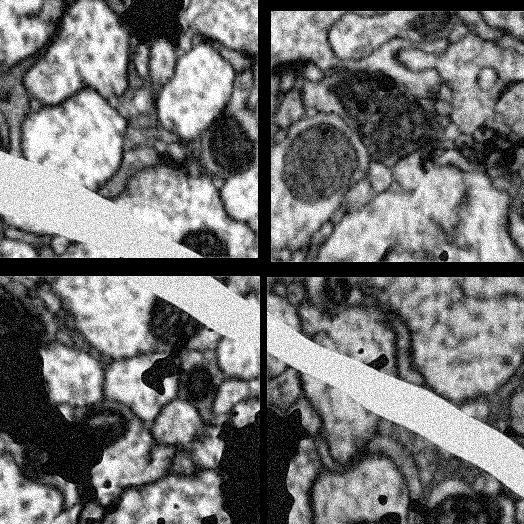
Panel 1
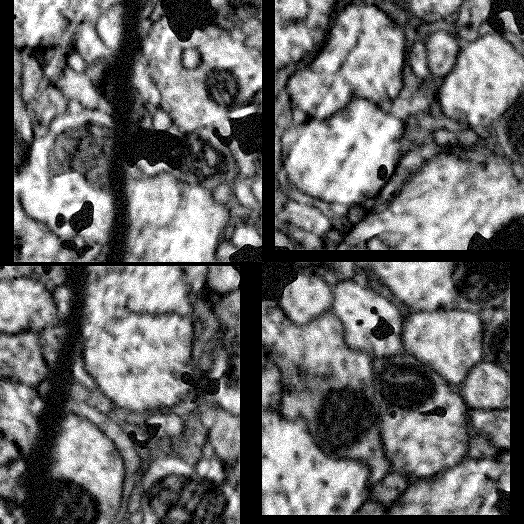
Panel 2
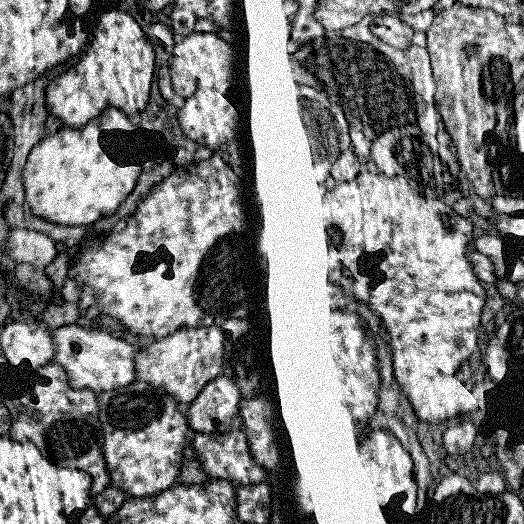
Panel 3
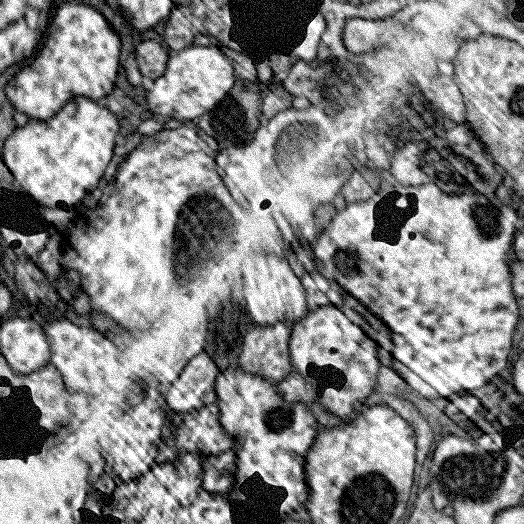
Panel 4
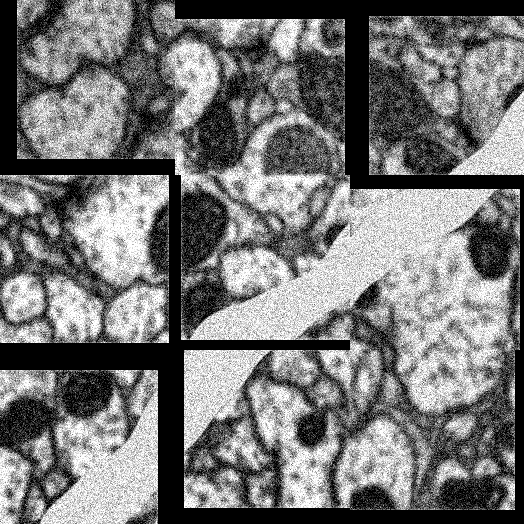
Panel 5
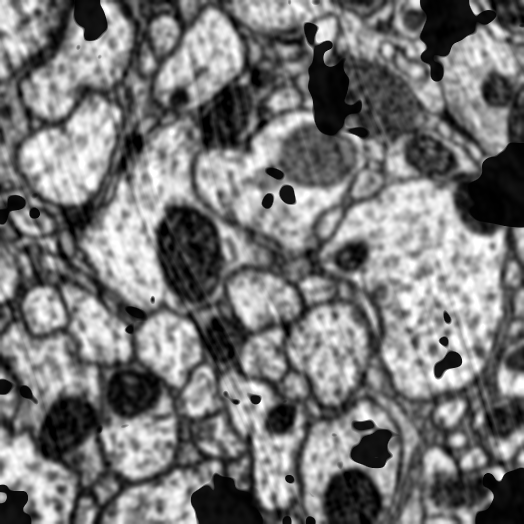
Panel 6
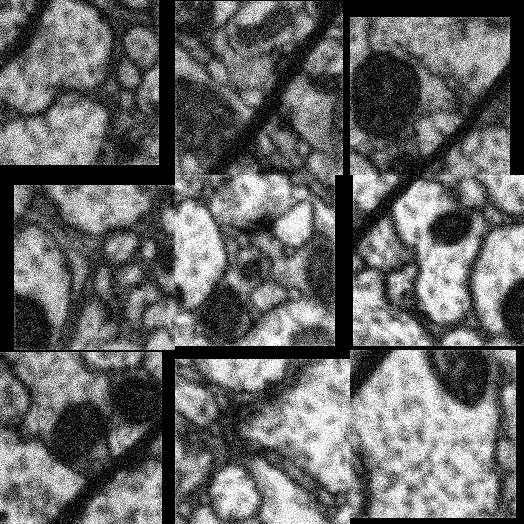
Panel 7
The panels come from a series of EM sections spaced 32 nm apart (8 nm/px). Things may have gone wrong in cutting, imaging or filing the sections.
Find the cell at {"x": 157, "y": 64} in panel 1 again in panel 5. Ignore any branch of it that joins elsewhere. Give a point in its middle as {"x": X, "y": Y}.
{"x": 166, "y": 17}

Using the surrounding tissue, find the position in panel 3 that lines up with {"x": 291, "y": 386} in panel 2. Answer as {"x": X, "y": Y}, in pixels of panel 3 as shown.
{"x": 19, "y": 419}

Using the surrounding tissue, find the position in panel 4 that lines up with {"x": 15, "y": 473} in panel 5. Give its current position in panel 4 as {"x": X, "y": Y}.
{"x": 72, "y": 480}

